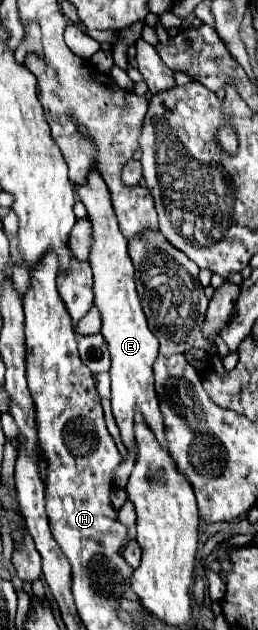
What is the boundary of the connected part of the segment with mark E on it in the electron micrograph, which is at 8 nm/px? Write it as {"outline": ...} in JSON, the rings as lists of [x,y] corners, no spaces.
{"outline":[[[90,171],[86,183],[76,185],[76,193],[88,211],[88,219],[92,223],[92,245],[90,245],[90,267],[94,273],[94,307],[102,317],[102,337],[108,343],[112,367],[112,413],[116,425],[120,429],[122,441],[126,447],[136,447],[134,441],[134,409],[138,407],[154,431],[156,439],[166,447],[164,431],[162,431],[162,413],[158,411],[156,391],[154,391],[154,375],[152,365],[158,357],[158,339],[148,329],[146,317],[142,313],[142,305],[134,285],[134,267],[128,257],[128,243],[118,227],[110,193],[98,171]]]}

